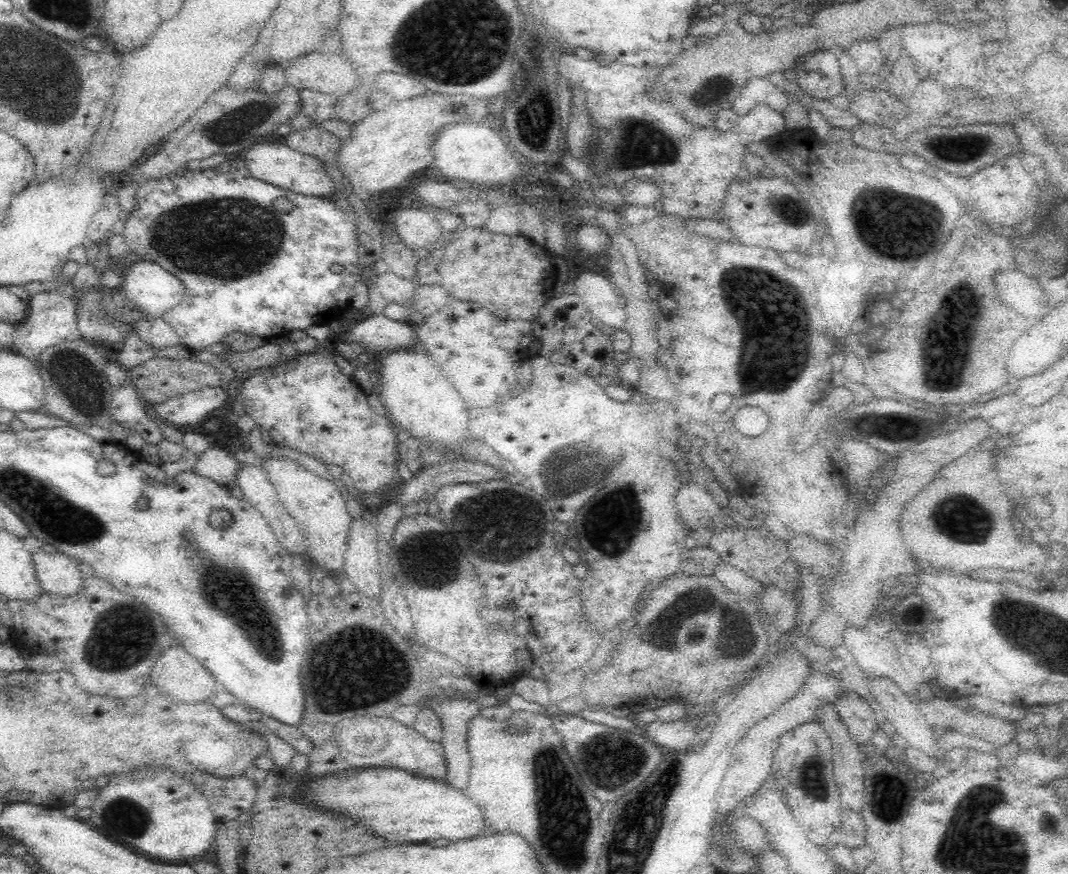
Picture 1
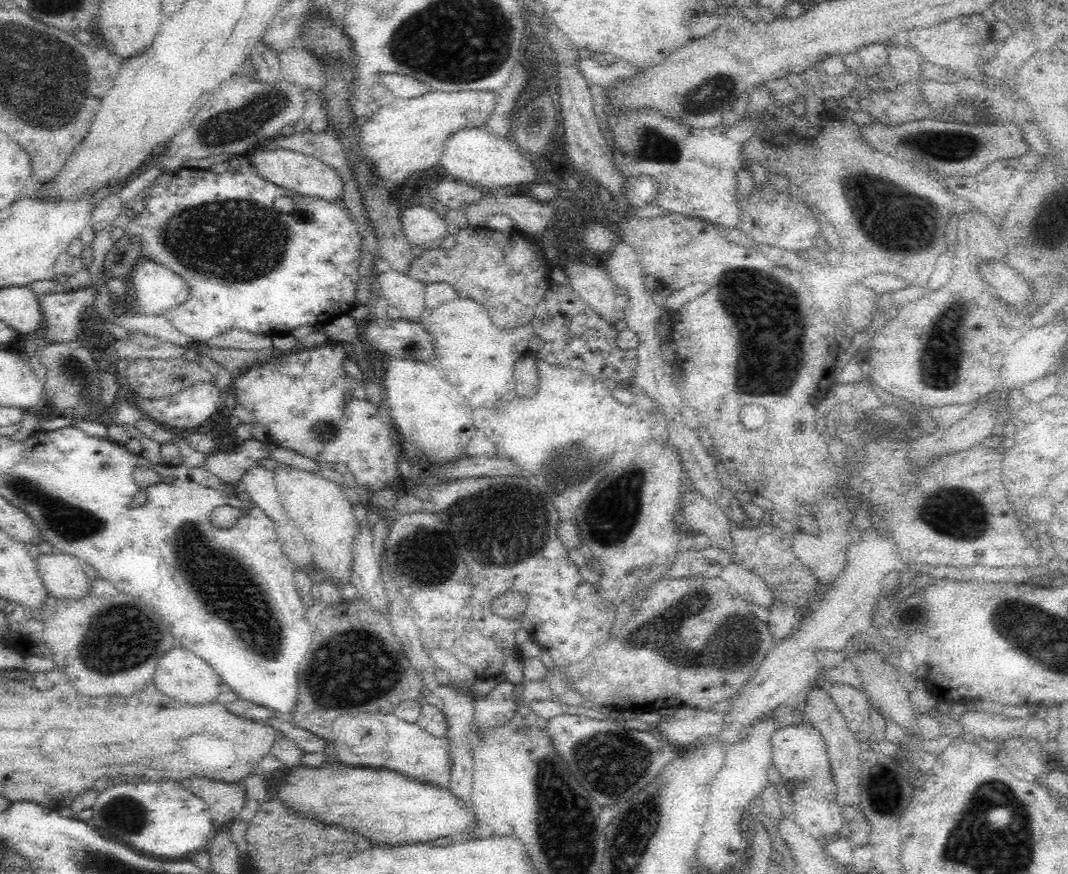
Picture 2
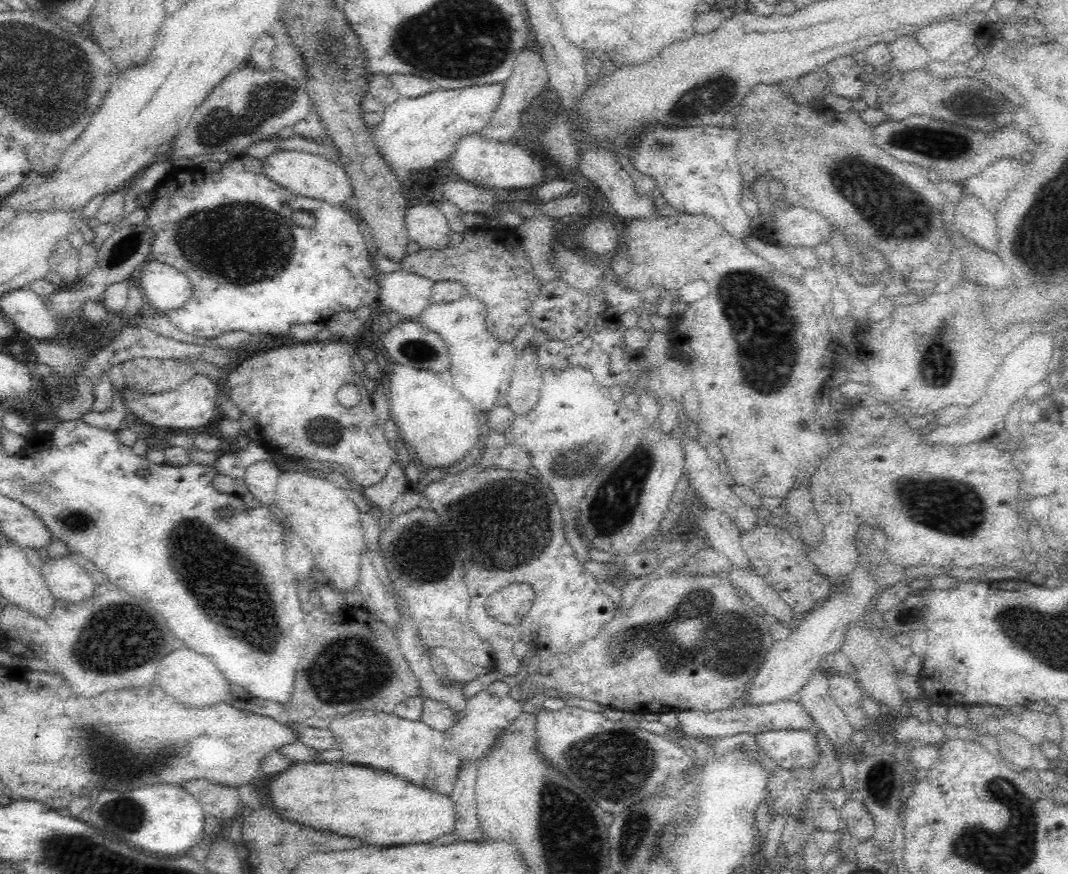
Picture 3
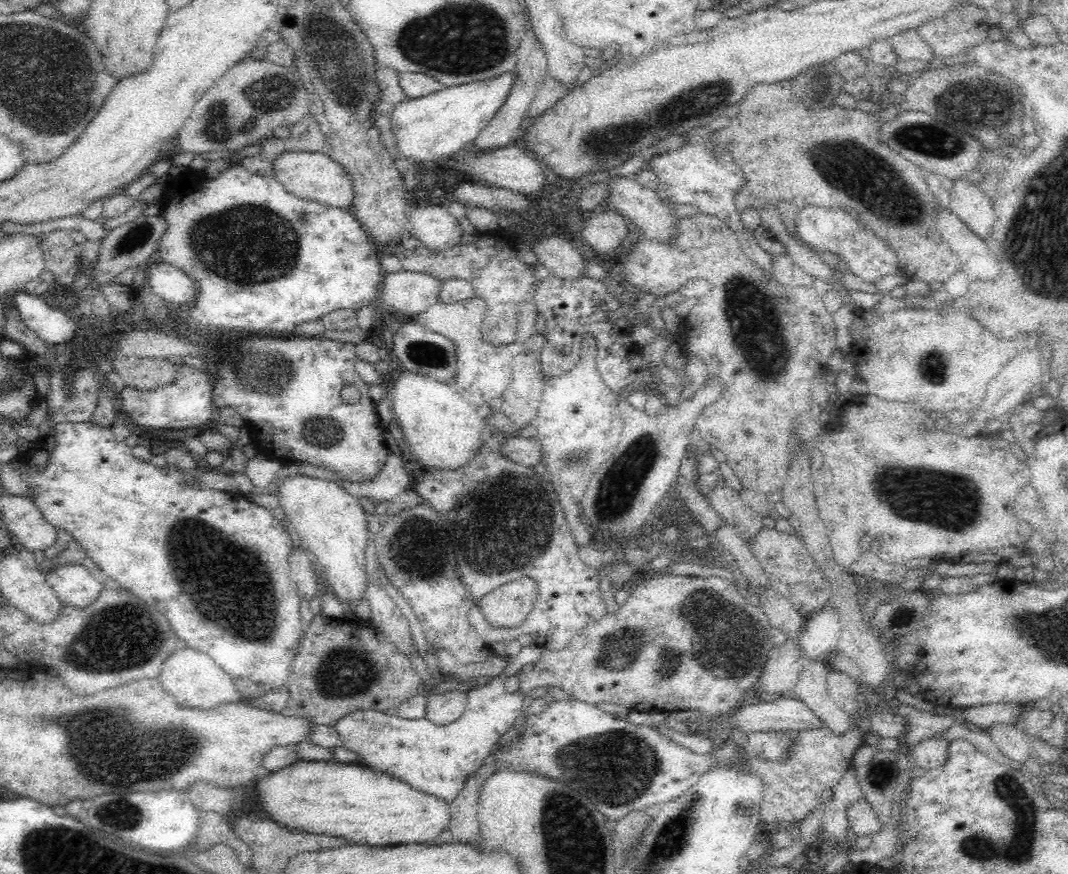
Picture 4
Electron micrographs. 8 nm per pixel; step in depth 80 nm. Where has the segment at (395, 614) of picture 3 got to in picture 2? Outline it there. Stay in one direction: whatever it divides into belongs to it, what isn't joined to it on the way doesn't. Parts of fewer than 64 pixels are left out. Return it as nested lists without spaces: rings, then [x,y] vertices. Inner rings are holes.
[[[371,508],[362,510],[368,513],[368,526],[360,525],[352,546],[352,575],[349,583],[356,587],[359,596],[366,598],[372,608],[388,612],[388,597],[381,578],[381,566],[374,557],[373,528],[378,520],[371,513]],[[370,510],[370,512],[368,512]]]

